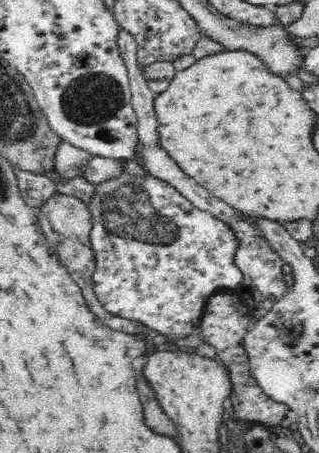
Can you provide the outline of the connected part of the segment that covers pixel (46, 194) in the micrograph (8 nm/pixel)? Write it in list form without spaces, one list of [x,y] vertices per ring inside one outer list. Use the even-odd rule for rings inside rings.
[[[17,169],[16,176],[19,179],[19,189],[21,189],[27,205],[31,205],[35,209],[39,209],[51,197],[59,194],[56,183],[49,178],[49,175],[34,174]]]

